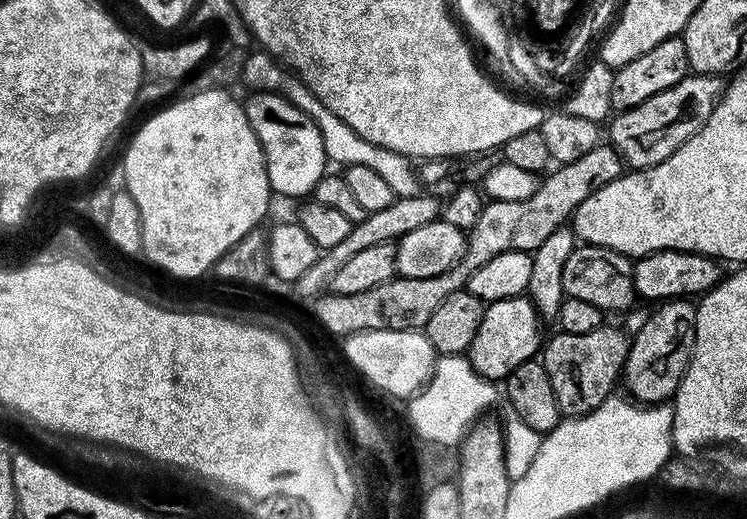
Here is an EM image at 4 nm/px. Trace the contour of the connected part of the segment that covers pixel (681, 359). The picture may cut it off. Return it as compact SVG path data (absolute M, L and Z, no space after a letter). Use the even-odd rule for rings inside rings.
M688 298L666 300L659 305L655 313L649 315L648 320L642 326L642 330L636 336L631 337L629 354L623 366L622 384L628 387L627 395L633 401L641 405L657 405L671 401L676 395L678 386L682 382L684 372L692 357L692 347L696 341L696 304Z

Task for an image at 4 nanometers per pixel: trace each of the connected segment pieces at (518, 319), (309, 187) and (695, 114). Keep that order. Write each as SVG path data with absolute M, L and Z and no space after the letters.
M527 295L491 301L484 309L482 326L478 326L478 334L474 334L474 342L466 353L472 369L487 380L500 382L508 377L515 368L522 366L522 362L533 359L542 348L542 337L540 338L540 332L536 329L536 320L538 321L537 310Z
M258 91L251 95L249 100L243 101L244 113L262 146L269 189L280 196L311 197L320 179L326 175L324 143L318 126L285 96Z
M690 74L678 82L678 86L670 86L670 90L662 90L662 94L654 94L654 98L646 98L646 102L613 115L607 125L609 128L606 128L607 139L629 169L654 166L670 158L686 138L704 125L723 96L725 87L725 81L719 76Z

